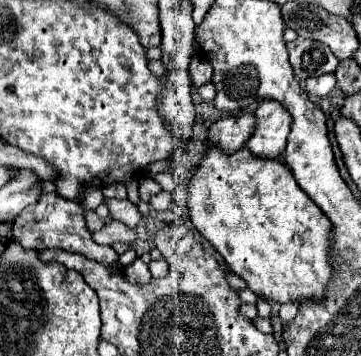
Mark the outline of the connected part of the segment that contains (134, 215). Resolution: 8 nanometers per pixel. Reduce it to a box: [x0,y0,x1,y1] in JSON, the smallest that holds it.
[108,200,142,228]

